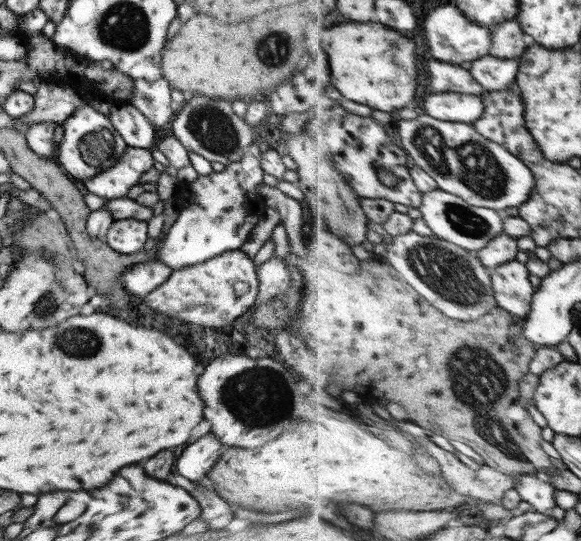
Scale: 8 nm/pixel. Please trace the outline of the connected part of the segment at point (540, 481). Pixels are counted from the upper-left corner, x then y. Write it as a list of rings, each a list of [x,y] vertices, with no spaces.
[[[541,473],[519,474],[515,490],[523,501],[528,502],[532,509],[544,514],[550,513],[555,506],[559,507],[557,500],[558,490],[553,483],[546,481]]]

